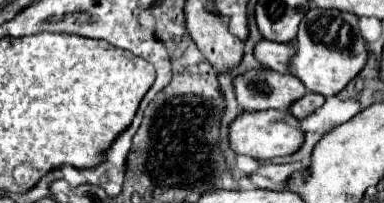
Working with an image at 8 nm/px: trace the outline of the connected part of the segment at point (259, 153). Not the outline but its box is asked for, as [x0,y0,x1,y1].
[229,111,305,159]

